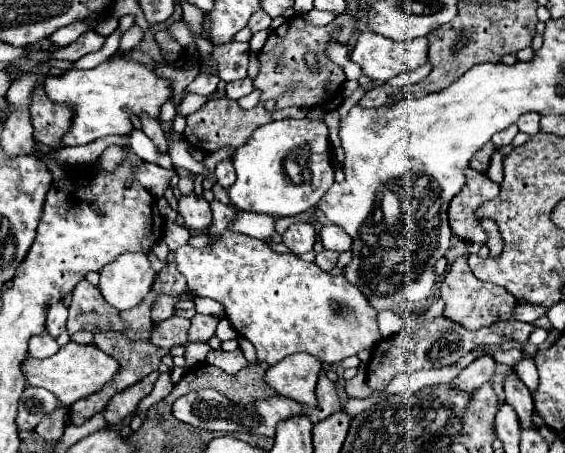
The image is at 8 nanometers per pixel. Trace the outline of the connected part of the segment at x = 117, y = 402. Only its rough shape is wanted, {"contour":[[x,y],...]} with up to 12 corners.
{"contour":[[158,371],[116,393],[104,409],[108,425],[120,425],[154,389]]}

